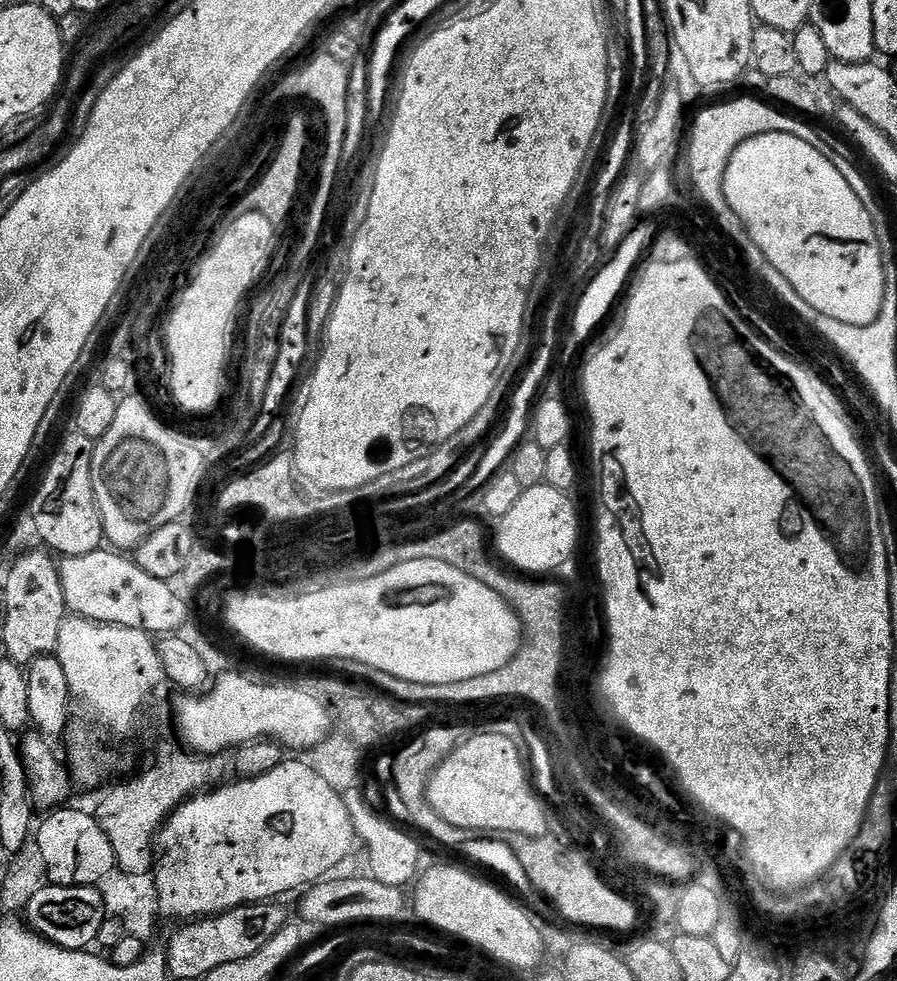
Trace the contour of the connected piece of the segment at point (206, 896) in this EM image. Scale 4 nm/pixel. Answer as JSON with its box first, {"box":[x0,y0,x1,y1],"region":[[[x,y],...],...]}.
{"box":[154,758,357,922],"region":[[[292,758],[285,759],[283,764],[280,764],[274,770],[270,770],[270,774],[262,774],[261,776],[255,776],[249,780],[243,778],[233,779],[233,784],[228,784],[225,788],[220,788],[217,792],[212,792],[213,790],[205,791],[203,794],[195,795],[191,799],[185,801],[181,806],[176,809],[176,811],[164,822],[162,827],[162,835],[159,837],[158,845],[160,844],[160,854],[158,850],[158,859],[154,864],[154,875],[157,884],[157,894],[158,902],[160,903],[160,916],[166,918],[169,916],[170,919],[176,920],[175,922],[191,922],[193,920],[198,920],[206,916],[216,916],[219,912],[229,912],[231,908],[241,908],[243,904],[258,904],[261,902],[272,902],[277,898],[284,898],[287,892],[292,892],[295,888],[300,888],[299,890],[307,889],[309,886],[325,879],[329,874],[335,873],[332,872],[348,855],[352,852],[352,843],[357,843],[357,836],[355,832],[355,827],[352,825],[352,820],[350,816],[350,810],[347,809],[347,804],[344,801],[342,792],[339,788],[336,788],[334,784],[326,781],[321,775],[316,774],[314,769],[311,766],[311,763],[305,762],[304,760],[292,760]]]}

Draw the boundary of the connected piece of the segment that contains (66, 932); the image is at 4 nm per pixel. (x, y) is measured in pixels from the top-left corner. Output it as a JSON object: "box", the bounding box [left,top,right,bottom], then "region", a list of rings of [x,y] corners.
{"box":[24,884,108,951],"region":[[[46,884],[36,892],[24,907],[24,914],[33,931],[46,937],[52,944],[72,951],[91,947],[102,922],[107,919],[108,908],[97,887],[58,887]]]}

